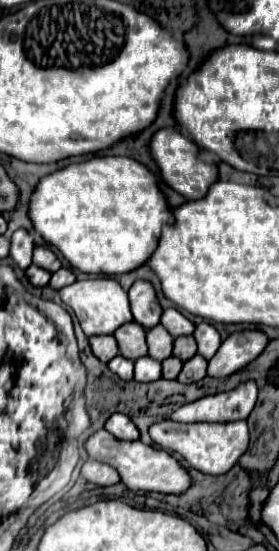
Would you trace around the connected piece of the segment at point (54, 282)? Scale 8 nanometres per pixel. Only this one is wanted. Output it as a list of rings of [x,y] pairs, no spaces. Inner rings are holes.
[[[61,267],[59,271],[55,271],[55,273],[51,275],[51,281],[49,281],[49,285],[51,285],[53,289],[61,289],[61,287],[71,285],[71,283],[75,283],[75,275],[73,275],[71,269],[65,269],[65,267]]]

